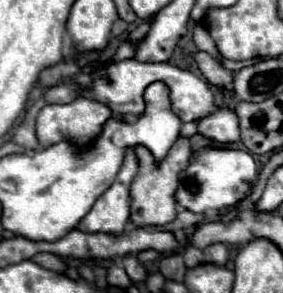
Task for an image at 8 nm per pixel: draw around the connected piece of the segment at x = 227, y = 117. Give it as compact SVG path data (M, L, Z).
M216 109L216 113L198 121L198 133L214 143L236 143L238 135L238 117L232 109Z

